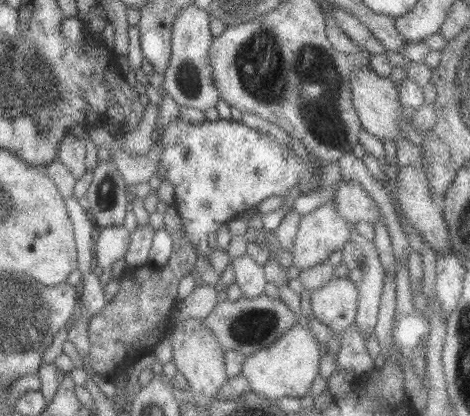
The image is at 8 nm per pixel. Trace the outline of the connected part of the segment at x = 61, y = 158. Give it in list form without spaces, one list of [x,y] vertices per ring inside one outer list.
[[[65,136],[57,146],[56,160],[62,163],[69,173],[77,180],[89,166],[83,163],[84,157],[90,152],[85,137]]]

